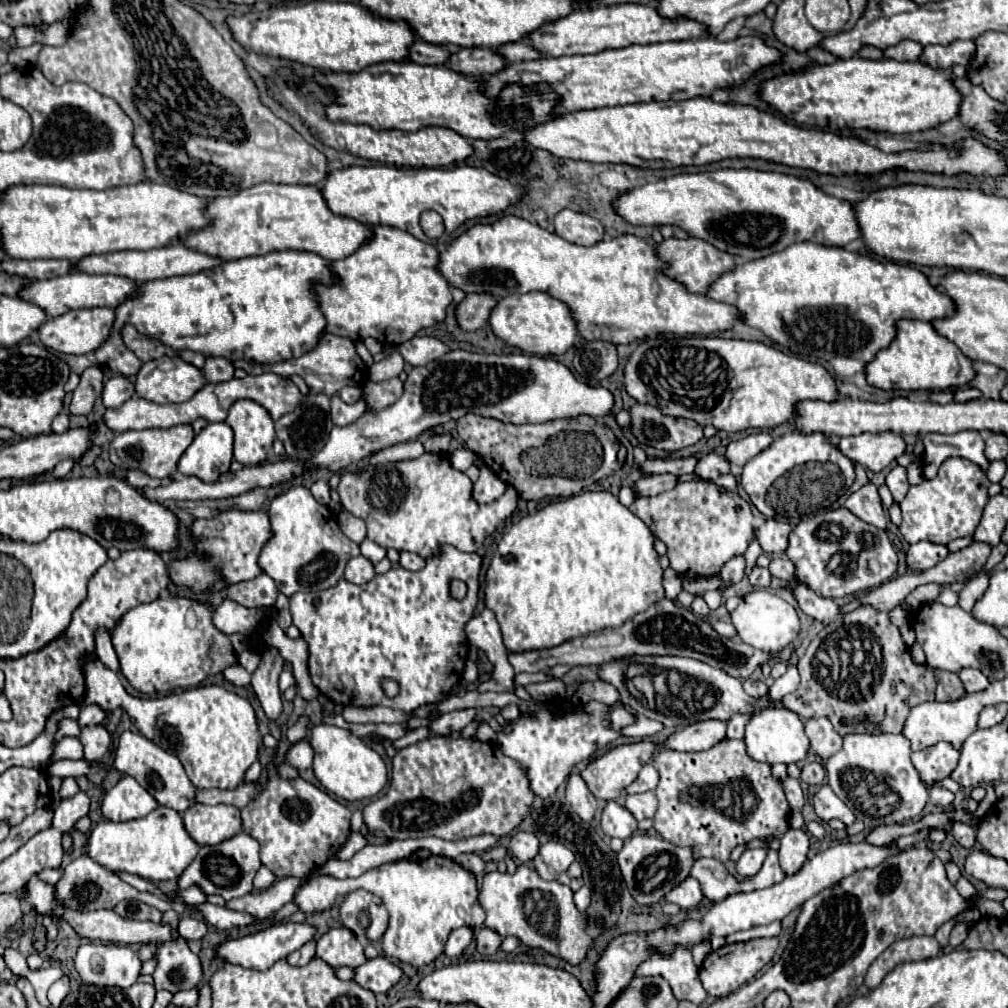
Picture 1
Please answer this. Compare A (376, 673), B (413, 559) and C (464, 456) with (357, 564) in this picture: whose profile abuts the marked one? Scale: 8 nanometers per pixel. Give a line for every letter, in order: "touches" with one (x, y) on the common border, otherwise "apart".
A: touches (359, 584)
B: apart
C: apart

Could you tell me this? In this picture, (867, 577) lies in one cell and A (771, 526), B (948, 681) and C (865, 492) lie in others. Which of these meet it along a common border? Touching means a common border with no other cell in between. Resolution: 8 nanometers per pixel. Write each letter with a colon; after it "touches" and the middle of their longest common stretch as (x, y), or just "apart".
A: touches (787, 546)
B: apart
C: touches (862, 519)

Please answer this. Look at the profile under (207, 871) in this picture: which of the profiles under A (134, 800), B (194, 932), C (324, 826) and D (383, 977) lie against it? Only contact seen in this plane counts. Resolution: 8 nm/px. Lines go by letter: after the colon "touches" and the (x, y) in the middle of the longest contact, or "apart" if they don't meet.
A: apart
B: apart
C: touches (256, 842)
D: apart

